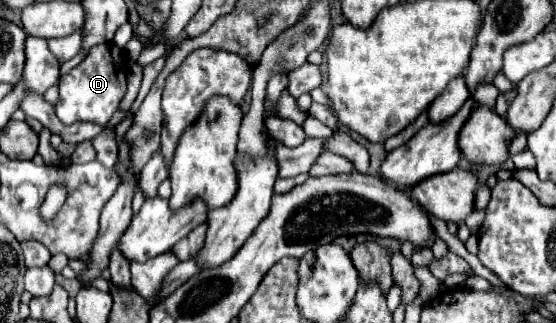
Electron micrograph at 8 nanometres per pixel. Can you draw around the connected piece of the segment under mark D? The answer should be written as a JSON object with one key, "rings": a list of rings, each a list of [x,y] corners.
{"rings":[[[112,42],[90,48],[86,60],[60,78],[58,90],[60,100],[56,102],[56,116],[60,118],[62,124],[94,122],[106,126],[112,114],[118,110],[120,100],[124,98],[126,92],[126,60],[122,50],[116,48],[116,44]]]}

